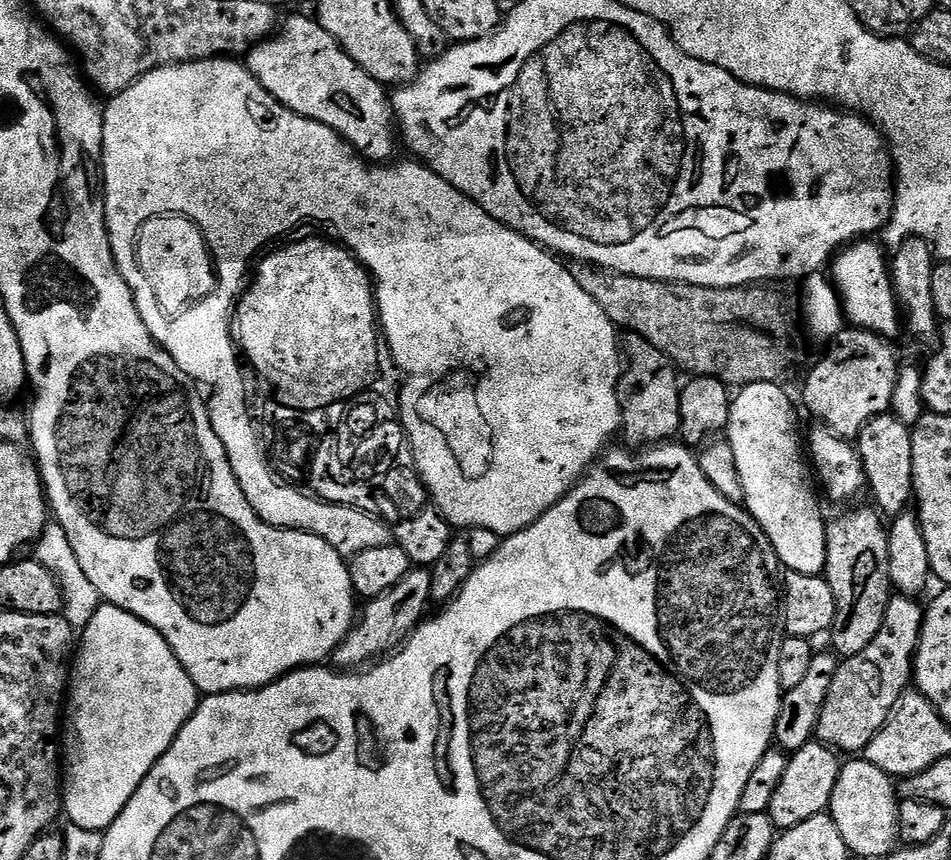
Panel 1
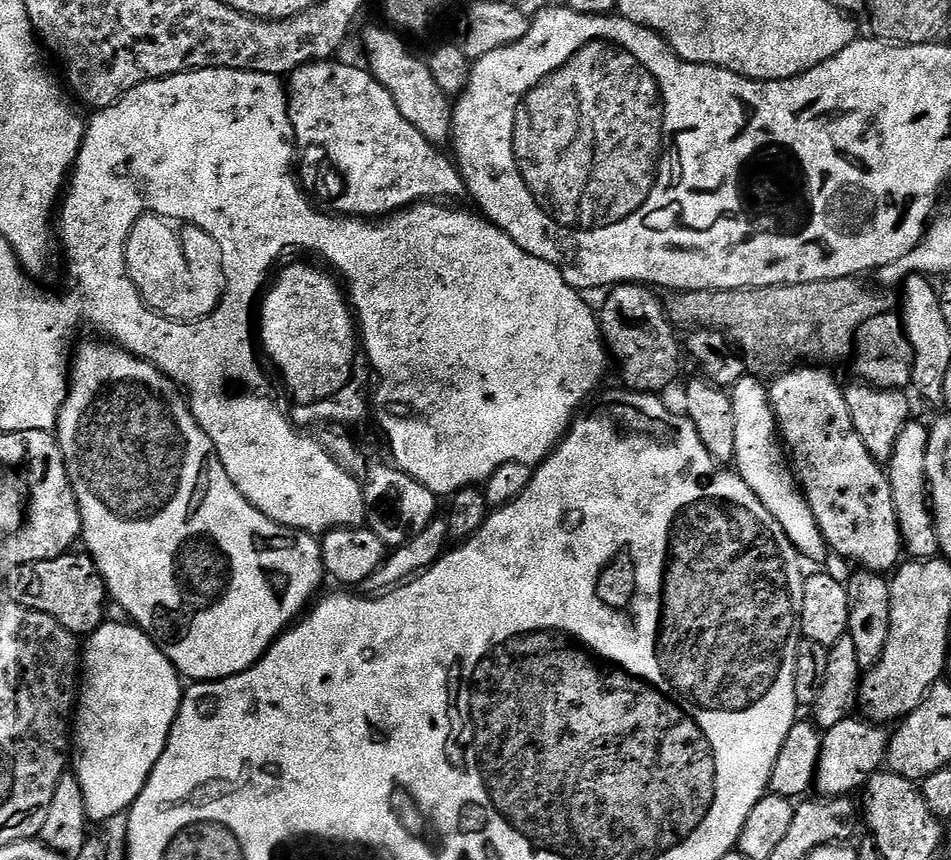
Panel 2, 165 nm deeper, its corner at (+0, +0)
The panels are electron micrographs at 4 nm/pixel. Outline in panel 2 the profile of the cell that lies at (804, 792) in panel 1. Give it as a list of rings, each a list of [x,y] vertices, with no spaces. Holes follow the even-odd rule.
[[[849,718],[827,729],[823,733],[824,741],[816,767],[815,791],[824,798],[859,793],[881,771],[888,755],[889,735],[887,727],[863,718]]]

